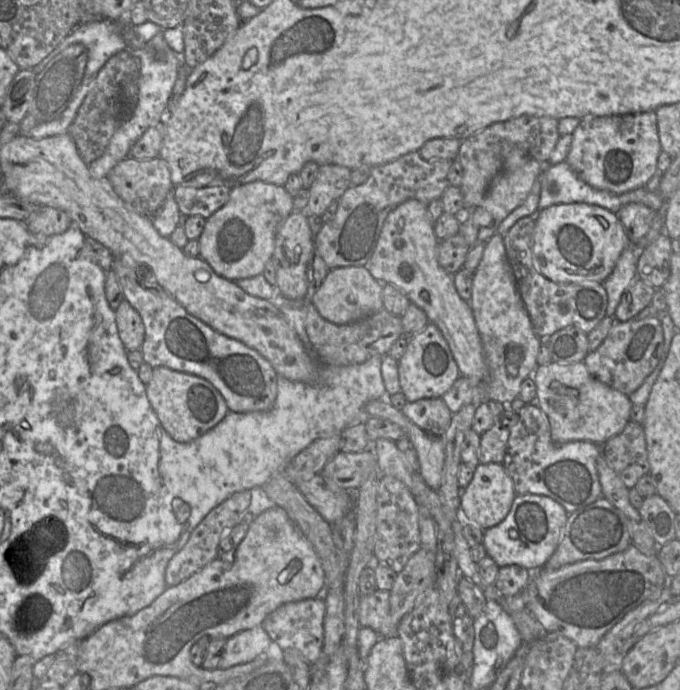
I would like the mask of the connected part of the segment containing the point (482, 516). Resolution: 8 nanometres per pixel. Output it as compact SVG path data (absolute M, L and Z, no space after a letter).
M479 463L474 469L471 482L462 489L460 494L461 515L465 520L486 530L504 520L516 495L512 479L508 476L502 463Z

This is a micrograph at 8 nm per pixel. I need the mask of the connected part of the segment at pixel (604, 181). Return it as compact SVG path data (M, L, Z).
M654 111L607 117L585 117L580 120L572 136L571 147L565 161L583 181L596 189L622 194L644 188L657 171L657 160L662 149Z

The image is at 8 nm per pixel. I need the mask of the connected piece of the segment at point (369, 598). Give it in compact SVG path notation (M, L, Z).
M376 589L359 600L359 624L373 629L379 637L397 636L398 623L390 615L389 591Z

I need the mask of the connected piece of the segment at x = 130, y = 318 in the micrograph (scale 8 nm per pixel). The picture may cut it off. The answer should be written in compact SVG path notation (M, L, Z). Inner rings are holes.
M124 298L115 310L118 335L125 349L139 350L144 342L144 324L138 312Z

